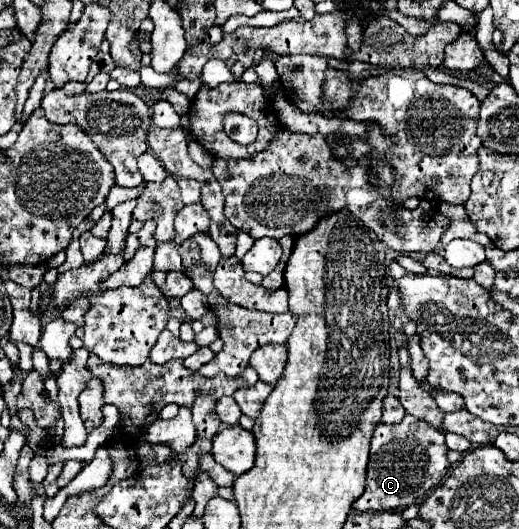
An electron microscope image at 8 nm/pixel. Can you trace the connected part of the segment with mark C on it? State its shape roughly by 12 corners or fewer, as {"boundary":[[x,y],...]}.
{"boundary":[[376,425],[354,509],[420,503],[448,475],[444,433]]}

